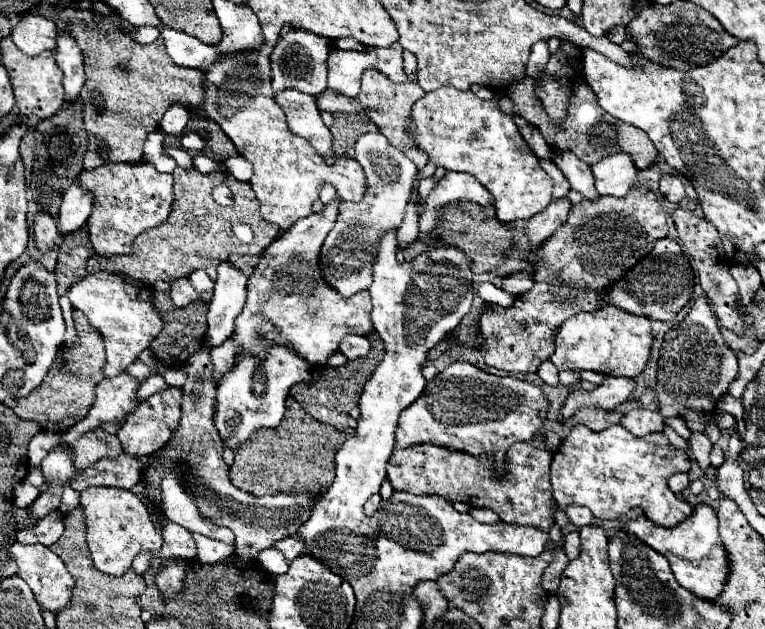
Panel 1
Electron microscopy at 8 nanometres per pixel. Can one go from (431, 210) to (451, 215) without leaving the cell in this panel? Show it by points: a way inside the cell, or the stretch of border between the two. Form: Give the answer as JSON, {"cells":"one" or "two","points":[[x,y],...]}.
{"cells":"two","points":[[419,235],[431,239],[432,232],[438,225],[438,218],[442,208],[450,202],[473,201],[475,204],[483,207],[495,205]]}

